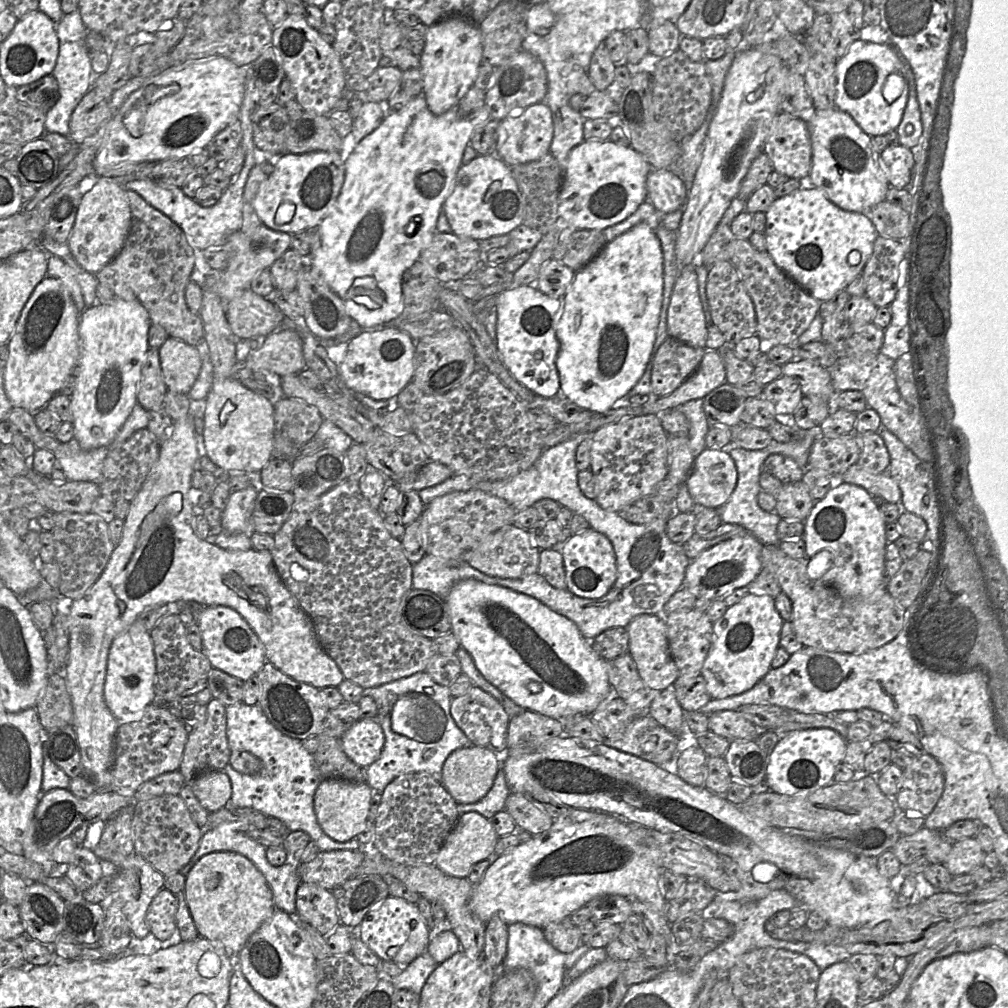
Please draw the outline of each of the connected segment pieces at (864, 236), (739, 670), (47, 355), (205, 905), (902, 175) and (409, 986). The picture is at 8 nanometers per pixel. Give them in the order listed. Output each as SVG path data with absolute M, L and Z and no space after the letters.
M818 187L777 198L765 214L767 252L780 269L820 302L845 290L862 273L879 236L866 214L838 207Z
M749 592L739 602L728 607L724 615L713 623L711 648L700 672L712 699L742 694L769 672L780 647L783 622L773 597Z
M47 275L23 307L8 341L4 387L13 407L23 408L34 416L59 393L71 369L78 365L79 321L80 313L67 289Z
M212 852L201 857L195 865L191 868L188 875L185 879L185 888L184 888L185 898L187 905L189 907L192 919L196 926L196 929L199 935L203 938L206 938L210 941L217 941L223 944L226 954L230 958L234 958L235 967L237 967L237 957L241 950L246 945L249 937L258 930L258 928L268 920L275 912L276 907L273 901L272 891L264 877L264 875L259 871L259 869L245 856L236 853L236 852Z
M889 145L880 155L890 186L903 189L913 177L914 158L911 150L902 145Z
M426 951L410 963L399 976L390 977L388 974L379 973L379 978L389 980L396 990L404 989L420 996L427 979L438 965L429 952Z

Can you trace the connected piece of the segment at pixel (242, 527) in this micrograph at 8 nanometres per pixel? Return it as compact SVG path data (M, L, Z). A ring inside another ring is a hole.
M254 486L230 494L221 513L222 531L252 534L251 516L258 491Z

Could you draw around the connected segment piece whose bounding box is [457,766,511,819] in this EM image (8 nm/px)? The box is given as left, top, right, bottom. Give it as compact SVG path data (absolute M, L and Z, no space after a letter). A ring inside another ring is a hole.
M501 766L494 780L490 791L479 801L471 804L458 804L457 808L461 814L477 812L487 819L492 818L496 813L505 809L506 800L511 793L505 779Z

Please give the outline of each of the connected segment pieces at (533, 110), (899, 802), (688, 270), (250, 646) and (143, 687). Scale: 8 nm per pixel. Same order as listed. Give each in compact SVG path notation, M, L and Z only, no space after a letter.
M538 102L499 122L495 153L509 166L532 162L550 153L553 134L551 109L545 102Z
M930 754L912 757L910 765L903 770L903 780L899 792L893 798L898 810L913 812L927 817L936 807L944 791L944 773L940 763Z
M685 266L675 283L667 318L668 335L692 347L706 348L708 328L699 295L696 266Z
M224 605L205 606L198 618L202 650L211 666L246 681L266 661L264 645L245 619L233 608Z
M137 619L117 635L109 648L103 688L104 701L119 723L127 723L141 717L155 695L155 655L150 631Z

